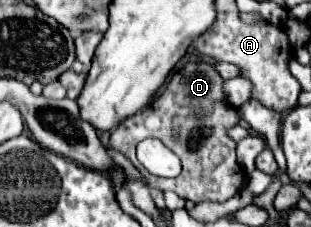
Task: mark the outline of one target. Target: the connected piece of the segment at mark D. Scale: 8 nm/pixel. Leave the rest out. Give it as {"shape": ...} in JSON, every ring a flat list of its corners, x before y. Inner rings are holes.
{"shape":[[186,62,176,70,164,92,142,112,124,120,110,134,110,148,124,154,144,176,150,188,172,190,192,202,226,202,246,186,246,170,236,160,236,142,228,136,232,126,240,124,238,110,224,96,224,78,208,62],[144,138,160,138,180,160,182,172,176,178,152,176,136,158,136,144]]}

